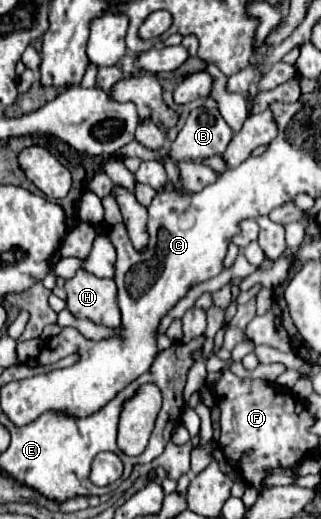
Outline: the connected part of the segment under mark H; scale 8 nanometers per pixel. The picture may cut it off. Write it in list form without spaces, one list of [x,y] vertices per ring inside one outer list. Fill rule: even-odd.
[[[77,271],[73,279],[65,281],[67,309],[77,319],[89,319],[105,327],[121,327],[121,311],[117,305],[117,287],[113,279],[99,279],[87,271]]]

